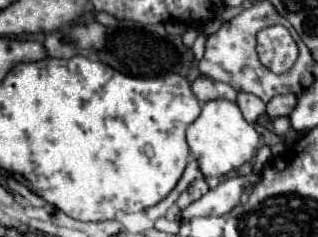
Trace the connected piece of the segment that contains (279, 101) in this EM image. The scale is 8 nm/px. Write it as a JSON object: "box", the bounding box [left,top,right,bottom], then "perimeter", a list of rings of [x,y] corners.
{"box":[267,94,297,118],"perimeter":[[[285,94],[285,96],[275,96],[267,102],[267,114],[271,118],[277,118],[277,116],[287,116],[297,104],[297,96],[295,94]]]}

